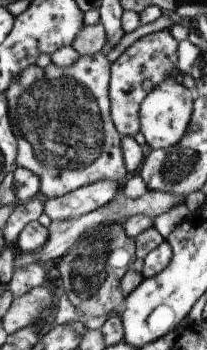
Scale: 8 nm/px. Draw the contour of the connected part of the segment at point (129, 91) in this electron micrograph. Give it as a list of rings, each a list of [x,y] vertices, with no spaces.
[[[167,29],[145,35],[134,41],[113,63],[110,63],[108,101],[110,119],[117,133],[123,137],[134,136],[140,131],[138,109],[140,102],[172,73],[176,75],[177,41]]]

